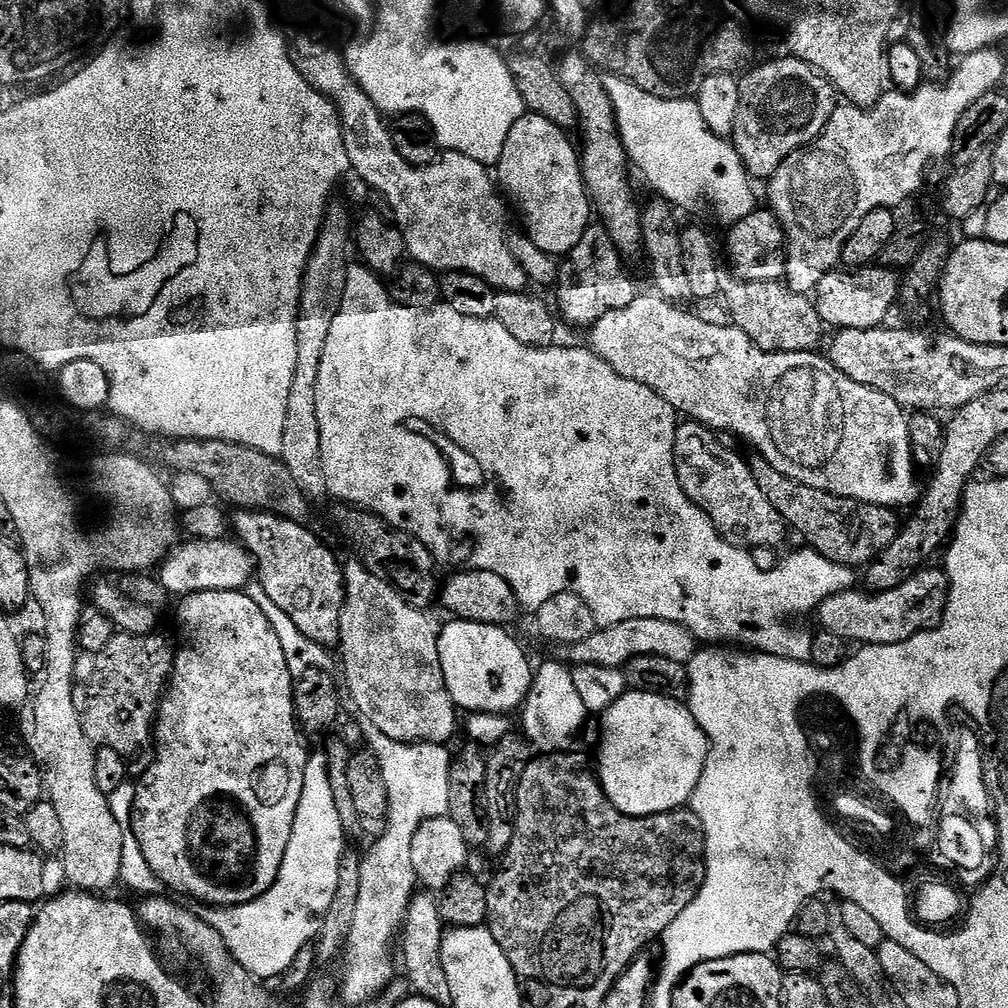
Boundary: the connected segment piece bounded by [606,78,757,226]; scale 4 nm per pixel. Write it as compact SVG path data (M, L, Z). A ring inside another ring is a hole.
M623 78L607 81L606 91L631 167L644 175L655 195L677 209L692 208L705 200L724 226L737 224L754 211L753 181L739 154L727 139L708 131L695 99L663 100Z

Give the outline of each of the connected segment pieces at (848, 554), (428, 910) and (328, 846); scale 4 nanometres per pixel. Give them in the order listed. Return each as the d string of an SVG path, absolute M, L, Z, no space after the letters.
M756 454L750 460L750 471L758 490L766 494L766 502L778 510L785 525L798 535L804 536L803 543L818 554L830 558L839 564L849 566L867 566L875 559L877 553L890 546L899 534L901 521L896 521L897 513L891 508L879 508L876 504L858 502L854 498L842 498L810 486L802 486L786 474L778 474L774 466Z
M432 894L413 895L404 915L402 931L398 936L398 952L404 955L404 972L411 991L417 996L424 996L438 1006L451 1005L449 981L442 966L440 947L446 933L446 925L440 918L440 905Z
M309 755L306 766L304 767L304 785L302 786L302 794L298 798L298 810L294 814L294 826L290 834L290 842L286 846L286 854L282 858L282 866L278 870L278 878L274 882L274 886L270 886L270 890L266 890L266 894L262 894L258 898L254 898L245 904L234 904L231 908L222 908L219 906L204 906L199 909L198 915L206 922L206 926L210 926L214 930L218 930L222 942L226 942L228 952L250 973L257 981L268 982L264 980L272 980L283 977L286 970L292 968L294 958L298 958L298 950L309 947L320 935L320 926L326 914L326 910L330 910L330 902L334 902L334 890L338 890L338 866L340 859L343 858L346 851L346 837L341 825L341 819L334 808L334 793L331 790L330 780L328 778L328 761L322 755Z

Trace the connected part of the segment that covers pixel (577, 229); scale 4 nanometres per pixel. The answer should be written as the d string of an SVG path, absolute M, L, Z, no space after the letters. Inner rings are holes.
M525 114L518 122L514 122L510 134L506 134L500 160L494 165L499 187L502 192L504 187L505 194L512 199L513 206L524 219L523 231L530 238L530 242L538 246L538 250L553 258L563 258L570 250L574 250L574 246L578 246L578 238L582 238L582 234L590 226L590 201L584 187L584 176L580 173L578 152L575 147L572 149L571 142L564 136L567 135L546 118Z

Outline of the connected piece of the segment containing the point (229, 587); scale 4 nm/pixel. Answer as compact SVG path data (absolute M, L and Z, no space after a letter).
M189 539L187 543L173 547L159 565L158 579L165 593L173 592L176 598L183 598L195 592L238 592L251 576L253 579L253 558L235 539Z

